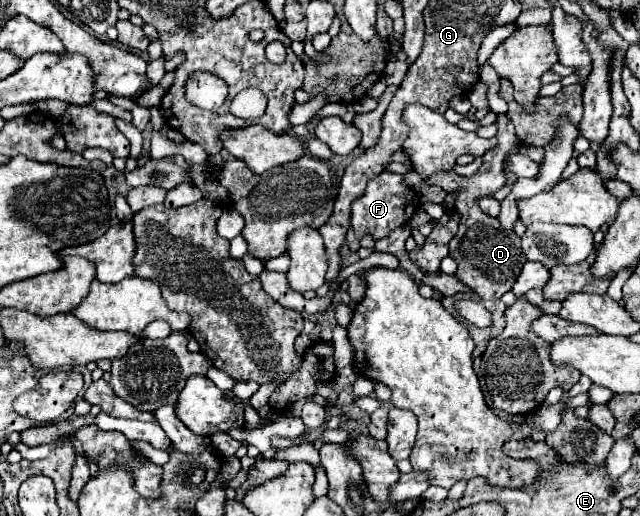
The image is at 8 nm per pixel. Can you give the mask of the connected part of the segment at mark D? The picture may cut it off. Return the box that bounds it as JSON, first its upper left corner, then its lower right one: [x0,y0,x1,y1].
[403,113,523,299]

